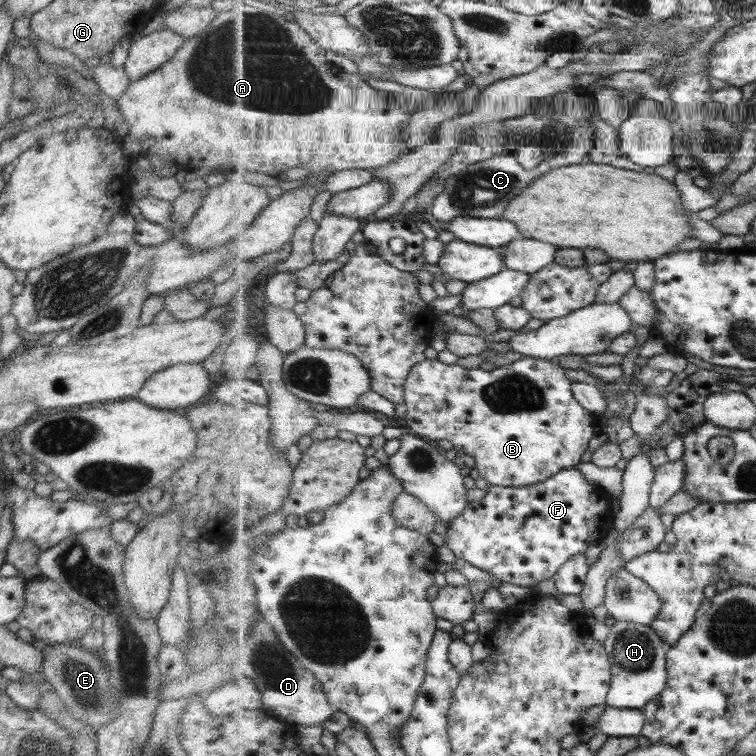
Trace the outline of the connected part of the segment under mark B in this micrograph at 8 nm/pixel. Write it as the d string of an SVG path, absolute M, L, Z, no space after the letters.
M425 359L411 369L404 387L407 428L432 443L449 440L456 450L463 450L475 458L479 476L491 485L532 485L545 482L562 470L576 467L587 452L589 440L600 432L597 414L583 408L574 397L573 382L565 376L565 369L547 359L518 359L491 371Z

